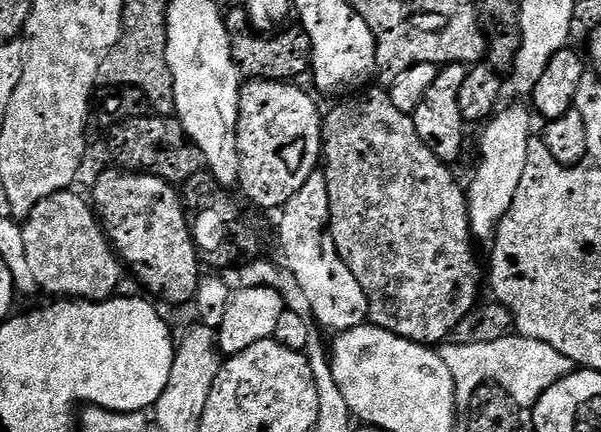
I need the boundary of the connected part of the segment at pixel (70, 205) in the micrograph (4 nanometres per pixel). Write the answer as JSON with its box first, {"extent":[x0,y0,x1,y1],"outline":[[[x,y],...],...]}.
{"extent":[21,190,123,300],"outline":[[[66,190],[51,194],[51,198],[43,198],[24,223],[21,224],[23,246],[27,254],[27,262],[31,274],[35,277],[38,289],[42,293],[50,292],[53,298],[71,300],[108,300],[118,295],[121,284],[121,268],[123,264],[115,255],[110,241],[107,239],[94,205],[85,200],[77,190]]]}

